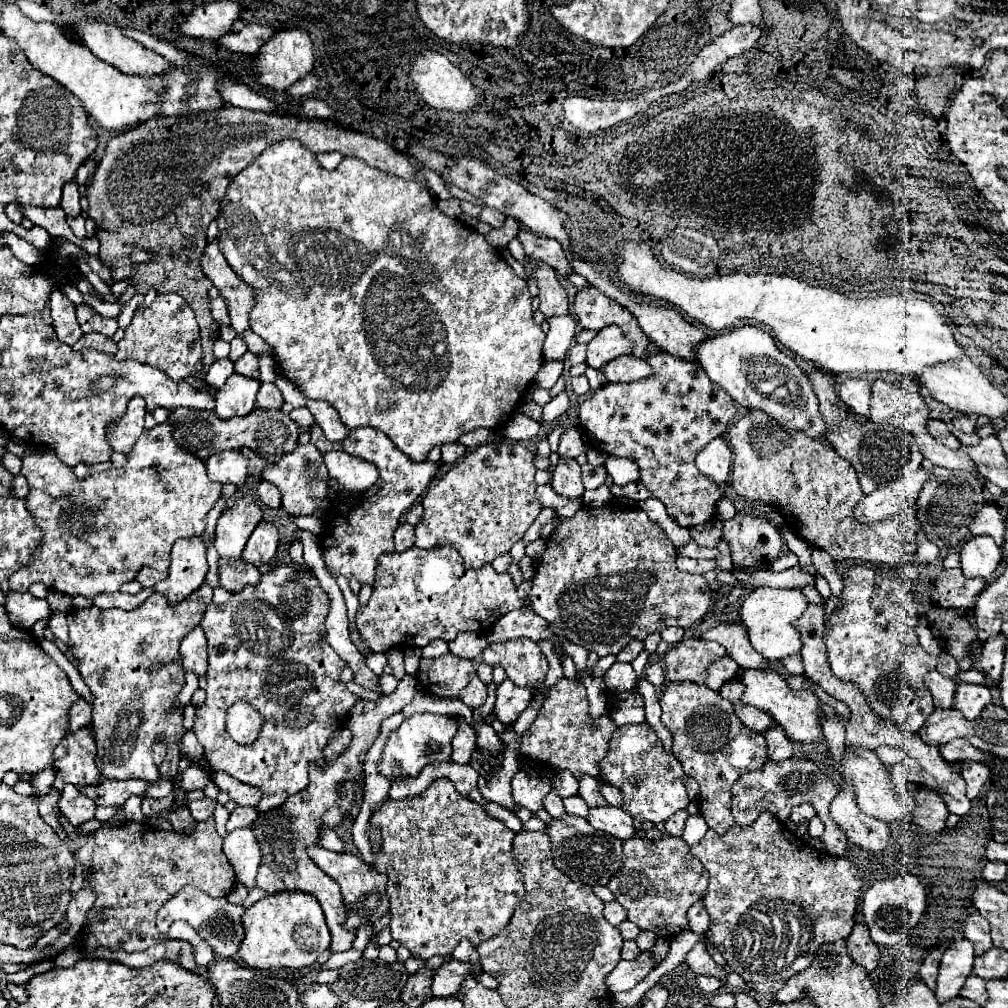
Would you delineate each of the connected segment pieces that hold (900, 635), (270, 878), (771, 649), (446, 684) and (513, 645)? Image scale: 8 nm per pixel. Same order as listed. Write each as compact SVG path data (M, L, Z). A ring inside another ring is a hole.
M914 565L900 569L848 567L841 603L828 617L824 631L828 665L834 677L844 683L856 683L880 719L912 733L934 711L932 695L922 677L936 667L936 657L922 649L914 631L924 619L924 609L914 597L916 581L918 569Z
M406 675L398 683L398 687L392 695L382 695L378 701L358 701L350 709L350 715L348 715L348 727L354 735L350 747L334 763L328 763L324 769L320 769L318 765L312 765L308 787L302 793L292 795L282 807L274 809L272 813L260 815L256 825L254 825L256 837L260 841L260 849L262 849L262 865L260 865L258 877L256 877L258 887L270 895L282 893L282 891L302 891L302 893L314 895L316 901L320 903L322 911L324 911L326 925L328 925L330 935L332 935L330 953L352 949L352 943L356 939L356 931L344 929L346 907L344 907L342 893L340 893L338 885L324 871L320 871L316 867L316 863L308 857L306 847L318 843L318 835L320 835L320 827L322 827L322 815L330 807L334 807L338 803L346 813L352 809L354 785L360 781L360 773L362 773L360 767L364 765L364 757L380 733L380 723L386 717L392 717L394 713L398 713L402 707L406 707L414 699L418 689L420 689L420 683L418 683L416 675Z
M760 587L754 593L750 593L740 607L740 619L748 629L752 647L766 659L782 659L786 655L798 653L802 647L802 641L800 641L800 631L792 627L792 623L804 613L806 607L808 607L808 601L798 589Z
M446 653L436 659L420 661L418 679L430 693L438 697L456 697L458 689L464 689L470 683L472 673L476 673L476 661Z
M508 639L504 643L490 643L480 659L488 665L502 665L508 679L514 683L524 683L538 691L542 679L548 671L546 655L540 651L538 643L532 639Z

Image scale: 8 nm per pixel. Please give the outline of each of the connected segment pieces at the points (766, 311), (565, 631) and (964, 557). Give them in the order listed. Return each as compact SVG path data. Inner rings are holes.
M588 233L586 237L586 245L592 249L604 243L610 243L610 251L616 255L616 273L620 281L636 295L664 299L714 331L728 329L744 319L748 319L750 325L770 327L786 349L806 361L820 363L820 367L830 373L862 375L892 371L898 375L920 375L934 363L964 357L962 349L952 339L952 331L944 327L932 303L916 299L912 293L850 299L842 293L774 273L734 273L696 279L664 267L654 257L648 241L616 243L608 239L606 233Z
M608 503L604 507L588 507L586 505L586 507L580 507L574 517L562 519L560 525L554 529L554 533L548 537L546 551L542 553L542 557L538 561L536 577L532 581L534 587L530 591L530 605L532 605L532 609L540 617L544 617L552 625L556 625L556 629L558 629L560 635L564 635L566 639L570 639L576 645L582 645L588 651L596 651L598 657L604 657L608 653L620 653L620 649L624 649L628 645L630 637L644 641L650 633L658 633L664 627L688 627L688 625L692 625L694 621L698 621L708 611L708 605L710 605L710 587L708 587L706 579L702 575L692 575L692 573L678 571L674 561L676 561L676 549L674 549L672 541L666 537L664 529L656 521L648 519L648 515L642 509L632 507L632 505L618 505L618 503Z
M972 537L960 549L960 569L966 577L988 579L1002 561L1002 549L992 537Z

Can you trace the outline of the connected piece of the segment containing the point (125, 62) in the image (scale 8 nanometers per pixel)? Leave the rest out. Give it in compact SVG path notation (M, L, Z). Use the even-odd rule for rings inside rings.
M82 23L80 27L76 27L80 39L88 45L88 49L100 57L102 61L110 63L112 67L116 67L118 71L122 71L124 75L140 75L140 77L154 77L154 75L164 75L172 65L168 59L164 59L162 55L146 49L142 43L132 41L128 37L122 35L122 31L116 25L108 25L108 23Z

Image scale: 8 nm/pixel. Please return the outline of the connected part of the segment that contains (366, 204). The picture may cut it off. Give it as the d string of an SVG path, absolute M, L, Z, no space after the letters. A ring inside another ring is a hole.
M284 139L268 145L252 165L234 177L222 201L218 229L218 243L226 261L234 273L256 291L256 305L250 311L250 329L274 349L282 375L308 399L328 401L346 427L376 427L412 461L426 461L432 447L456 443L464 433L478 427L502 427L512 417L516 405L528 393L542 367L542 345L546 335L532 317L532 295L526 279L518 277L512 267L498 257L498 249L488 245L484 235L462 225L460 219L450 219L440 213L436 199L420 181L388 175L354 157L344 157L334 171L326 171L318 165L314 153L300 141Z

